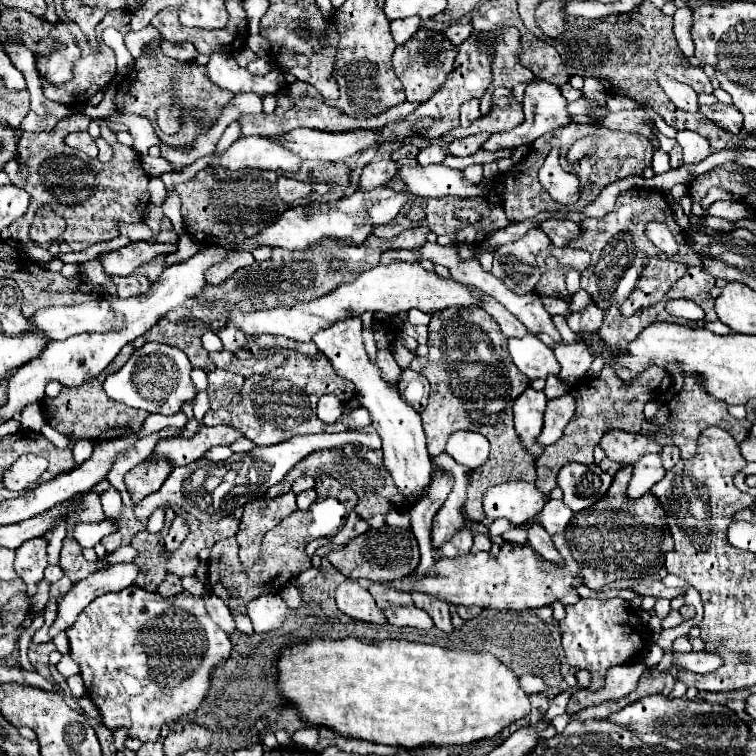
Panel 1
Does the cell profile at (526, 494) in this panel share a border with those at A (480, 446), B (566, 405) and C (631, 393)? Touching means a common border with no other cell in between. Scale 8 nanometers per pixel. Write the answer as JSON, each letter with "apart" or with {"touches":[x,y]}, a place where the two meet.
{"A":"apart","B":"apart","C":{"touches":[540,490]}}

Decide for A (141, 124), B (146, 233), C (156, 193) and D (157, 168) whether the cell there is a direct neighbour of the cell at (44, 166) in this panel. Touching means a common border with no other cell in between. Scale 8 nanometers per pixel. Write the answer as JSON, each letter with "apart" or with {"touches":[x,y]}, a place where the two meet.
{"A":{"touches":[136,150]},"B":{"touches":[126,223]},"C":{"touches":[148,190]},"D":{"touches":[143,168]}}

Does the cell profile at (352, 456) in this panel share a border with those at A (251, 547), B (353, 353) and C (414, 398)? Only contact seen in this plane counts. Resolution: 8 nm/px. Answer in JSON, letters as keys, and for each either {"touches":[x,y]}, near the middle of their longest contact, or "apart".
{"A":{"touches":[277,495]},"B":{"touches":[391,476]},"C":"apart"}

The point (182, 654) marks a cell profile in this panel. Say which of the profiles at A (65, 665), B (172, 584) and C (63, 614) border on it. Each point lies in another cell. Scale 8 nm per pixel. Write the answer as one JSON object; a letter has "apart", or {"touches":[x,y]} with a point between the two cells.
{"A":{"touches":[75,662]},"B":{"touches":[172,596]},"C":{"touches":[95,599]}}

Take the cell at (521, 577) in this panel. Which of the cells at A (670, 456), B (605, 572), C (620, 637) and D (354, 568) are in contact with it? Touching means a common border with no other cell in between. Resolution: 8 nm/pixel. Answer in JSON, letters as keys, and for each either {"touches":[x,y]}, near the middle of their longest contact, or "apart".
{"A":"apart","B":{"touches":[573,557]},"C":{"touches":[573,603]},"D":{"touches":[401,578]}}

